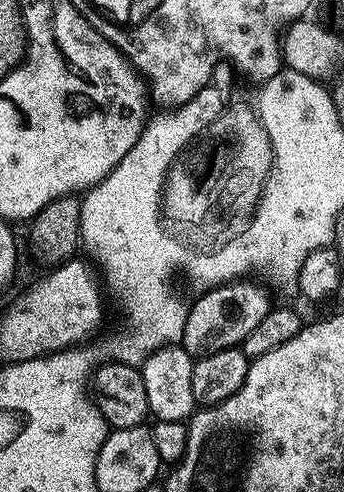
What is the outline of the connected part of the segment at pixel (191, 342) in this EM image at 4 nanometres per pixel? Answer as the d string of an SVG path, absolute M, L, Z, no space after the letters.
M226 281L209 288L207 295L202 295L194 304L189 304L182 330L180 346L194 359L203 359L212 353L220 353L229 347L238 347L264 321L272 306L272 300L266 296L262 287L250 281Z

